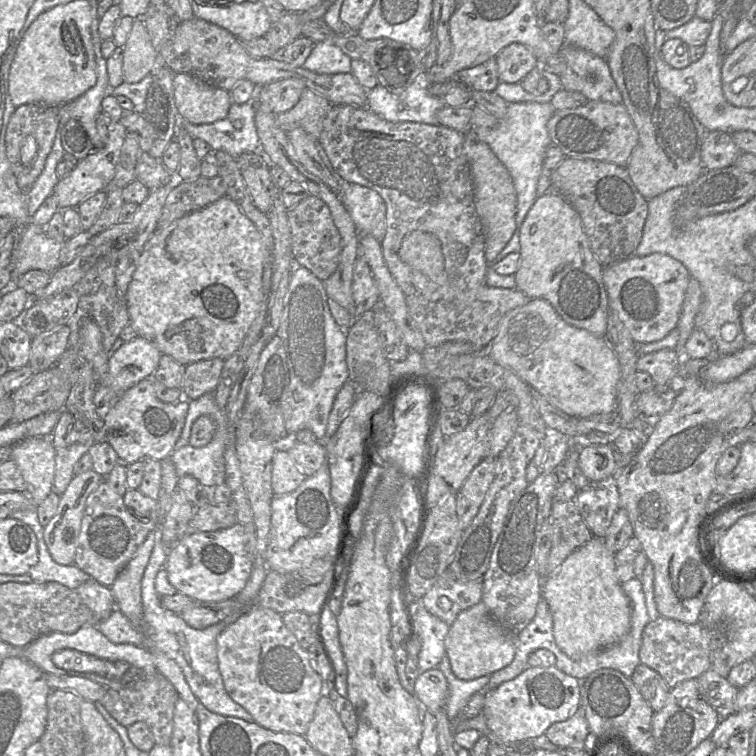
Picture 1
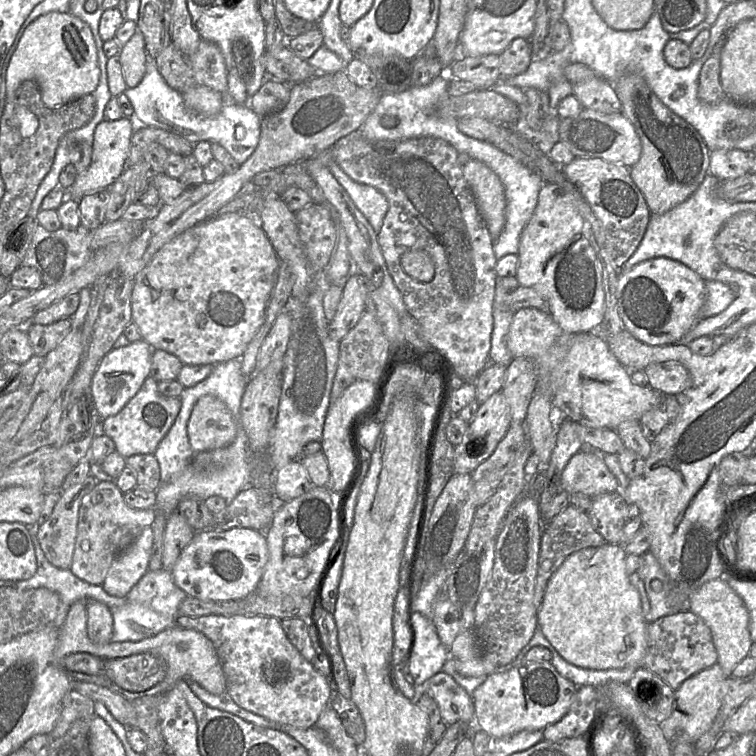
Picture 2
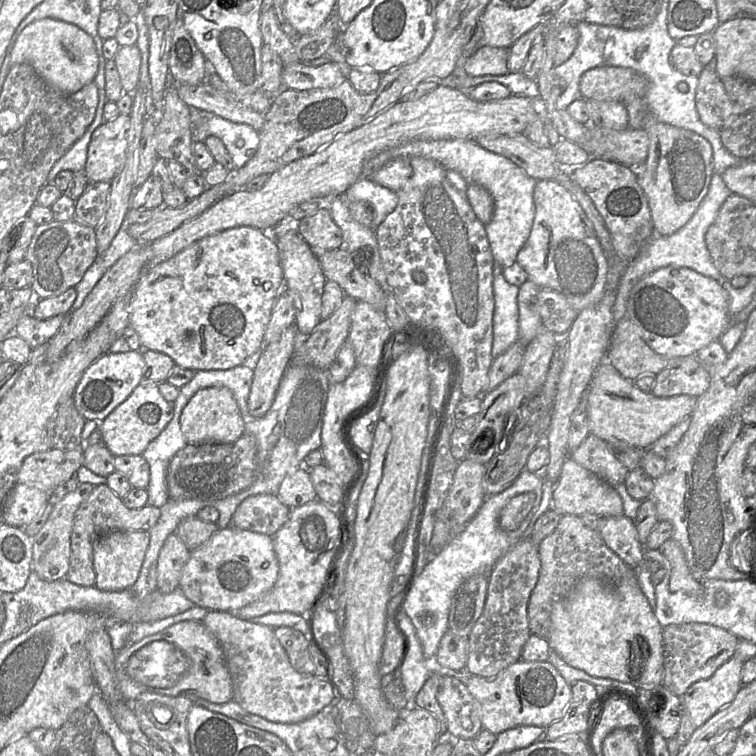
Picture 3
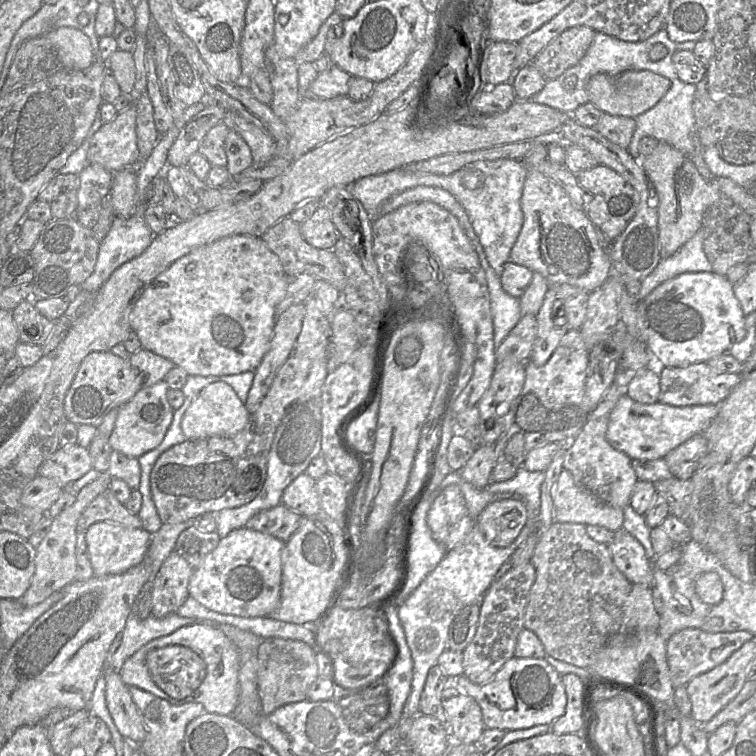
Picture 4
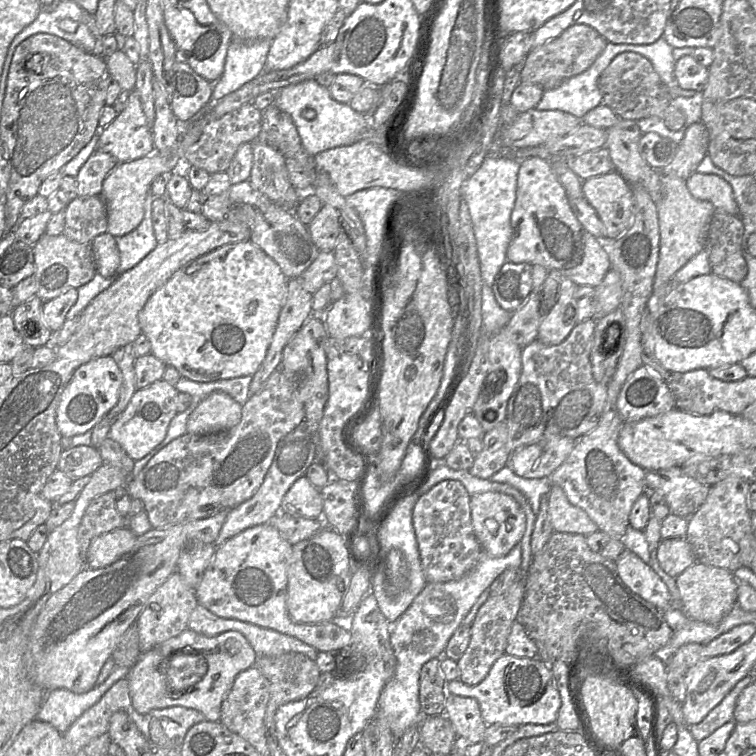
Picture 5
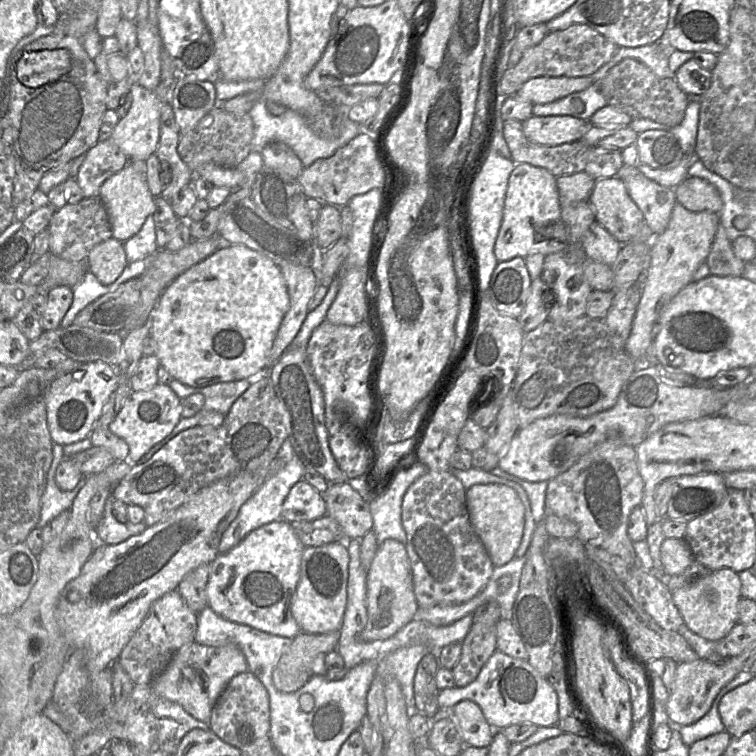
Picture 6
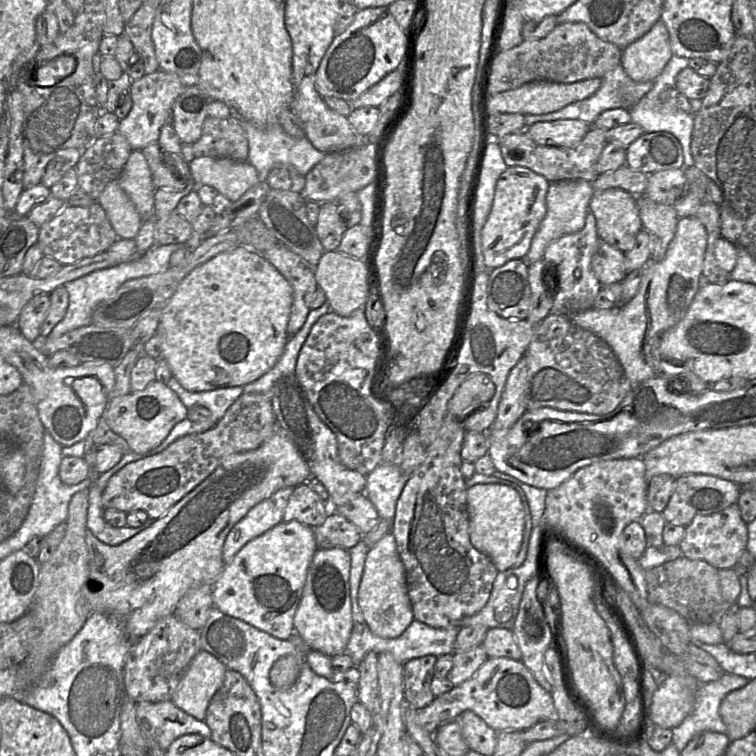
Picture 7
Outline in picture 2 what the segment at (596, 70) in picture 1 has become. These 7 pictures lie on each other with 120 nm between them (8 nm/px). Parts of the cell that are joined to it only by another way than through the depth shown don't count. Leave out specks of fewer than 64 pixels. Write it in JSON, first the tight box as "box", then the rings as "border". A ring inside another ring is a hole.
{"box":[573,77,621,114],"border":[[[602,77],[573,84],[573,94],[584,108],[605,114],[621,112],[621,102],[614,86]]]}

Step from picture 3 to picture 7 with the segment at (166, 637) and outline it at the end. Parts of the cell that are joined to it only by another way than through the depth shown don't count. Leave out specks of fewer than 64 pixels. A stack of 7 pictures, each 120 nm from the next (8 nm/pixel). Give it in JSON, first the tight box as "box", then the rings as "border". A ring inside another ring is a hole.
{"box":[171,650,226,721],"border":[[[200,650],[182,676],[171,701],[185,713],[204,721],[207,707],[221,687],[226,671],[216,657]]]}

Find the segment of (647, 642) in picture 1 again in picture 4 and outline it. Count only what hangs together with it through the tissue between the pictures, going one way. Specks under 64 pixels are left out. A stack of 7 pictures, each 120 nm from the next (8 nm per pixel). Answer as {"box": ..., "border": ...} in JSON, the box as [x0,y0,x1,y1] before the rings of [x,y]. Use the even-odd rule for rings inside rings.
{"box":[666,628,754,688],"border":[[[684,628],[673,634],[666,642],[666,657],[674,688],[686,686],[695,676],[720,665],[752,639],[754,635],[748,631],[710,633],[697,628]]]}

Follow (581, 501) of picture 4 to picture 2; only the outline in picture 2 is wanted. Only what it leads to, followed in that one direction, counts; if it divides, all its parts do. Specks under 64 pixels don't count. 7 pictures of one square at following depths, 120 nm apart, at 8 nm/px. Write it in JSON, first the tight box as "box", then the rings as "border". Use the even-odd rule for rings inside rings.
{"box":[560,448,618,498],"border":[[[584,448],[568,462],[560,479],[560,491],[581,492],[591,498],[617,492],[618,481],[604,462],[603,455]]]}

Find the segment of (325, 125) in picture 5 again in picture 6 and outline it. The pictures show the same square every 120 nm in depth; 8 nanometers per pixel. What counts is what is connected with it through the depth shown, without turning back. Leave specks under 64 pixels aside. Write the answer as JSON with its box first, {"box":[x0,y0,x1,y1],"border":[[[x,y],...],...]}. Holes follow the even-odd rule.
{"box":[248,101,361,167],"border":[[[259,101],[255,103],[248,112],[254,125],[252,150],[261,153],[262,149],[268,143],[274,141],[282,142],[296,153],[304,167],[310,166],[318,159],[330,157],[361,132],[361,125],[348,119],[345,114],[345,109],[341,109],[339,106],[337,106],[340,114],[336,135],[329,138],[322,138],[312,130],[307,119],[298,112],[287,109],[282,115],[275,116],[268,112],[265,102]]]}

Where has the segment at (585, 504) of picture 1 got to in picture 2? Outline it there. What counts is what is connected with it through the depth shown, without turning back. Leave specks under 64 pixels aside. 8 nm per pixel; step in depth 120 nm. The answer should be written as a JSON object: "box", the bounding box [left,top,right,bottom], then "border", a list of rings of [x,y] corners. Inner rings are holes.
{"box":[588,492,627,545],"border":[[[617,492],[591,498],[588,517],[593,528],[613,545],[621,545],[622,529],[627,515],[627,503]]]}

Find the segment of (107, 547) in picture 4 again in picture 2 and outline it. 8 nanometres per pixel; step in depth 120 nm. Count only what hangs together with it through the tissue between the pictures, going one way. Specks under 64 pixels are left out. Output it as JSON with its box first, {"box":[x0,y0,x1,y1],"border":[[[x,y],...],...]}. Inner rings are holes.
{"box":[101,527,153,598],"border":[[[147,527],[113,561],[101,585],[106,593],[119,598],[129,593],[148,571],[152,544],[153,530]]]}

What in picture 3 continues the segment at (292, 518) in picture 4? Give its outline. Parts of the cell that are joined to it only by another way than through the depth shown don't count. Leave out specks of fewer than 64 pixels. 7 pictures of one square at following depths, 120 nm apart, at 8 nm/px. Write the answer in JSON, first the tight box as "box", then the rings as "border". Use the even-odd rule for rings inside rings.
{"box":[231,495,290,537],"border":[[[277,495],[249,496],[236,508],[231,526],[272,537],[288,521],[290,510]]]}

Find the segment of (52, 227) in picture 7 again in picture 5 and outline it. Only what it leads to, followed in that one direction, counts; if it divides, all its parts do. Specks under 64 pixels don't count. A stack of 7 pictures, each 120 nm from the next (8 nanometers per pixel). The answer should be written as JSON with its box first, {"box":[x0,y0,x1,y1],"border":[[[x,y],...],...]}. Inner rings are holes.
{"box":[62,196,108,244],"border":[[[78,196],[65,208],[65,227],[62,232],[70,240],[91,244],[95,237],[108,230],[108,210],[99,196]]]}

